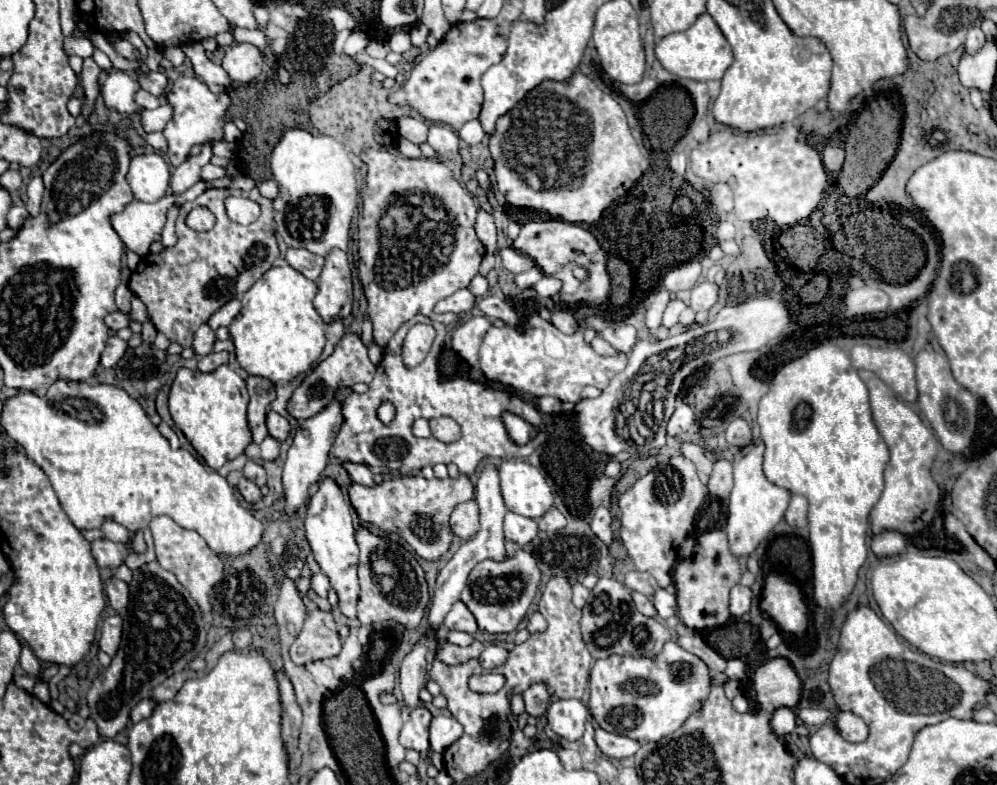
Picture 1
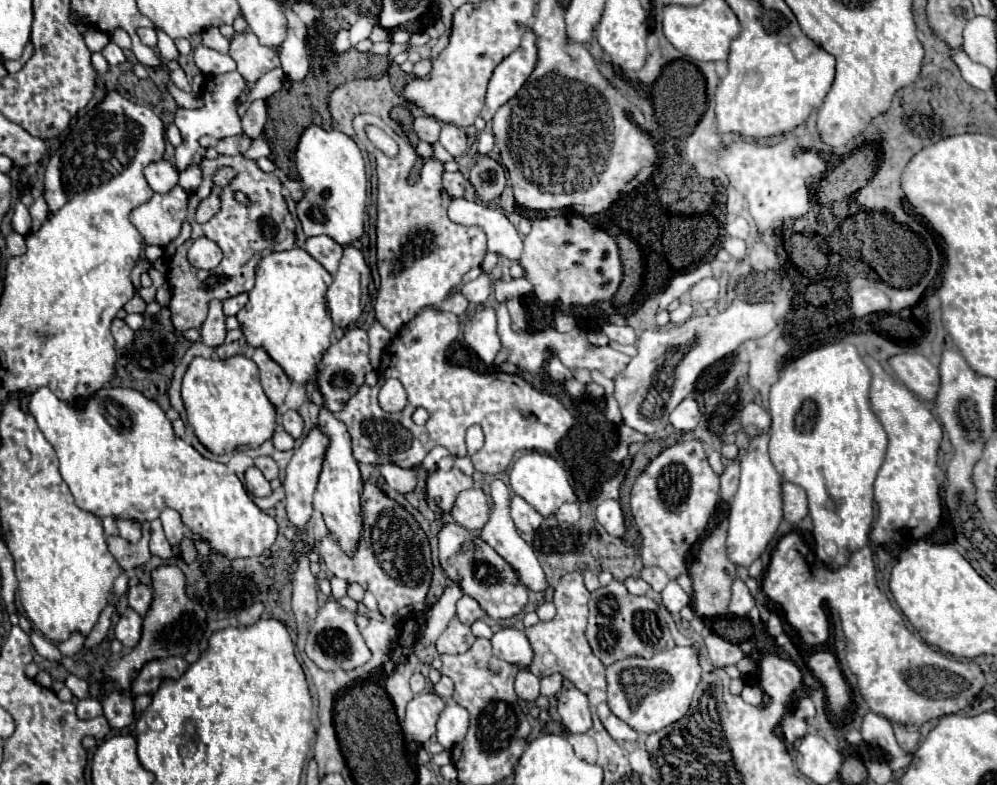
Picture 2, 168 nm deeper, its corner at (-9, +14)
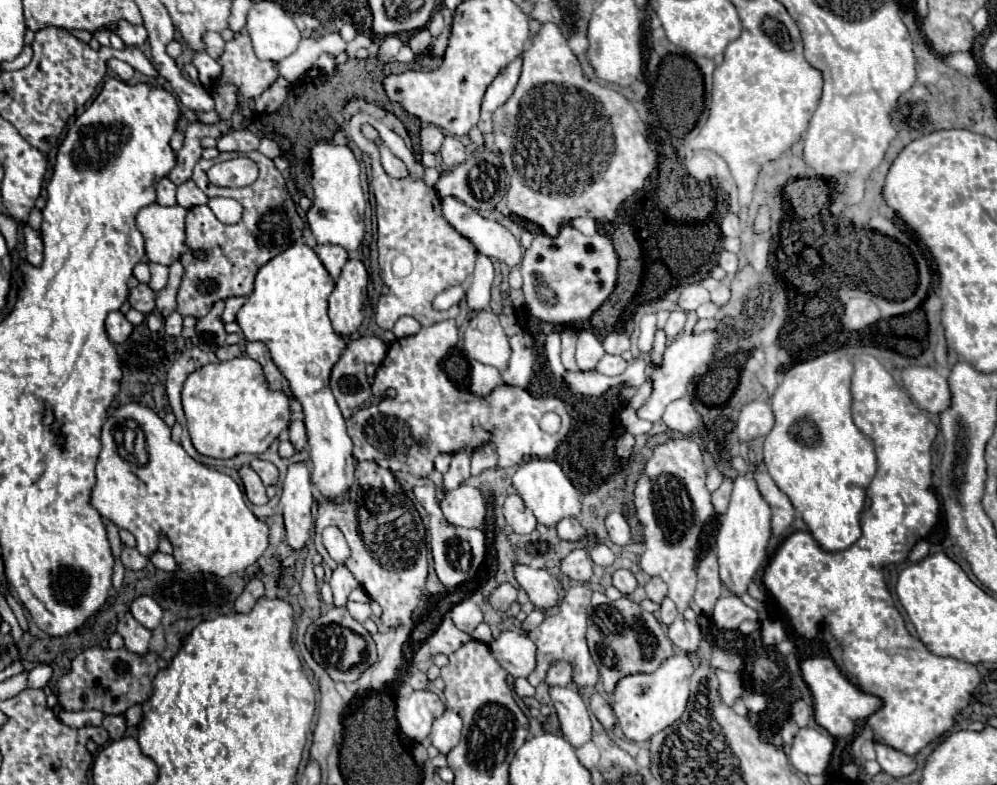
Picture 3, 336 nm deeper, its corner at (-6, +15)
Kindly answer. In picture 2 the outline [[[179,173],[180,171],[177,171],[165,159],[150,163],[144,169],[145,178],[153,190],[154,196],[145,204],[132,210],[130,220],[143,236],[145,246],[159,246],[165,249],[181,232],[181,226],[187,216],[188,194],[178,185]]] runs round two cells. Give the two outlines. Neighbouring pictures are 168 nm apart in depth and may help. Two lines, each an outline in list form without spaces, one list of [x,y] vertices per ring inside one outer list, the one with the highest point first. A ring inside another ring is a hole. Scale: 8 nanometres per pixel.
[[[167,160],[150,163],[145,167],[144,175],[153,193],[167,194],[173,187],[178,186],[180,171]]]
[[[181,186],[167,194],[157,194],[132,210],[130,220],[139,230],[144,245],[165,249],[181,232],[188,210],[188,194]]]

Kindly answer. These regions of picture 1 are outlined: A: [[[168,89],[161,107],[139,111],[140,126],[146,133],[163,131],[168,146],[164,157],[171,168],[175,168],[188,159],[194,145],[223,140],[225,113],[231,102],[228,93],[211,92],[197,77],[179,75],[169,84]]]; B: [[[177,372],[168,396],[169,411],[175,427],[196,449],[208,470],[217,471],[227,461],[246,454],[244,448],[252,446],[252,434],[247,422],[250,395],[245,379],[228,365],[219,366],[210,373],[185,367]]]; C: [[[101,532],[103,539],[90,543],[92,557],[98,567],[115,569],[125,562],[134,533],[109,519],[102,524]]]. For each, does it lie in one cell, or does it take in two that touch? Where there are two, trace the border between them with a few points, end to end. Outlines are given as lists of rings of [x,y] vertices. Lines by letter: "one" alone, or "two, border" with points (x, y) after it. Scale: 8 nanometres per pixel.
A: two, border (164, 104), (166, 103), (172, 109), (172, 115), (165, 123), (162, 128), (163, 130)
B: one
C: two, border (103, 539), (121, 541), (129, 548)

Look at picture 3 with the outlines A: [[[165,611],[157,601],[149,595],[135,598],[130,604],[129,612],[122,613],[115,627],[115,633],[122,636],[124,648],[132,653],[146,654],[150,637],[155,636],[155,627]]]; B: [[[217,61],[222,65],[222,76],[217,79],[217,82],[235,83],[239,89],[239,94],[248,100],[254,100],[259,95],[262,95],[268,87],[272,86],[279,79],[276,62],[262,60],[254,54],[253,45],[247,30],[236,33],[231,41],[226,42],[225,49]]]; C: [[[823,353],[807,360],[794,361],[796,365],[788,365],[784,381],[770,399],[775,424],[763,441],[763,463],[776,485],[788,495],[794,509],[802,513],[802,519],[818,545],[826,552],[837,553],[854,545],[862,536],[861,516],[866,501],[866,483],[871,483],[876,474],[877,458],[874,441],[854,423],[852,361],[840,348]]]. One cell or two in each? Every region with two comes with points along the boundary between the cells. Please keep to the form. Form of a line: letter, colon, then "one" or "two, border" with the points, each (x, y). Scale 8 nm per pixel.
A: two, border (129, 611), (141, 624), (153, 632)
B: one
C: one

